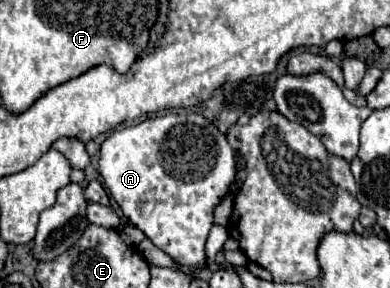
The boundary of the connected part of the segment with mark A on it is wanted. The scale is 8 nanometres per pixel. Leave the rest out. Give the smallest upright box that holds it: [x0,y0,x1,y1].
[99,113,235,269]

